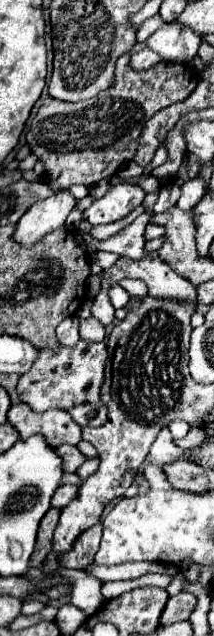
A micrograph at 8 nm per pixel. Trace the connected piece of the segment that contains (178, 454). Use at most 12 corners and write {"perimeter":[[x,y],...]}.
{"perimeter":[[164,427],[148,453],[150,463],[164,465],[184,457]]}

